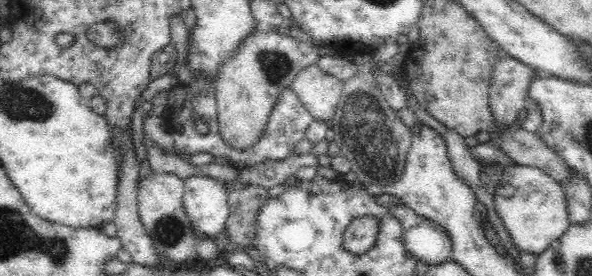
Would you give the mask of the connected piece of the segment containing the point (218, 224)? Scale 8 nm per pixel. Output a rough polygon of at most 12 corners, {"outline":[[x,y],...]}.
{"outline":[[184,178],[183,204],[196,233],[218,239],[229,216],[227,187]]}

